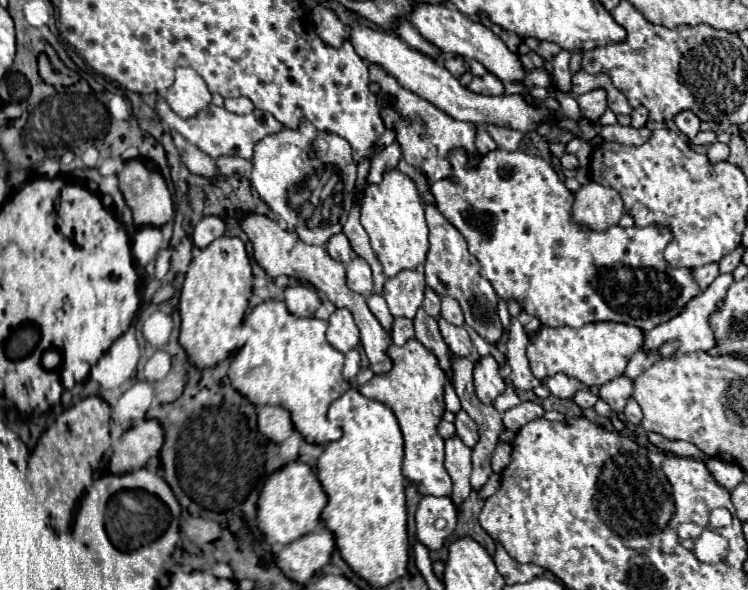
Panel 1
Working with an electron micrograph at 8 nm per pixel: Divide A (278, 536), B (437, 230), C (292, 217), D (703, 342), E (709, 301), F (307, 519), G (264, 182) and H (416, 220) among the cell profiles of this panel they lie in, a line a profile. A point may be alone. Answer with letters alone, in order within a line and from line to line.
A F
B
C G
D E
H

